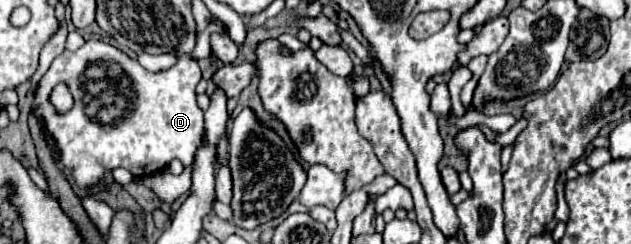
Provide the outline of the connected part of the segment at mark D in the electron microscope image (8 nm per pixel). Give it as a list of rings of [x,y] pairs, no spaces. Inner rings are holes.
[[[88,39],[78,51],[64,51],[52,61],[50,69],[40,79],[32,111],[44,119],[46,131],[54,137],[56,147],[60,149],[60,163],[72,171],[78,187],[94,187],[102,183],[104,175],[114,171],[116,167],[124,167],[138,177],[148,177],[156,171],[162,171],[172,159],[180,159],[184,167],[192,163],[194,151],[204,131],[202,109],[196,103],[194,91],[200,79],[200,67],[188,55],[178,55],[178,63],[166,71],[150,73],[120,49],[100,39]],[[102,59],[114,59],[130,75],[136,91],[134,109],[128,117],[115,125],[94,123],[94,119],[84,113],[86,103],[84,91],[80,89],[80,75],[90,63]],[[58,83],[66,83],[74,97],[74,107],[66,113],[54,111],[54,105],[50,103],[50,91]]]

